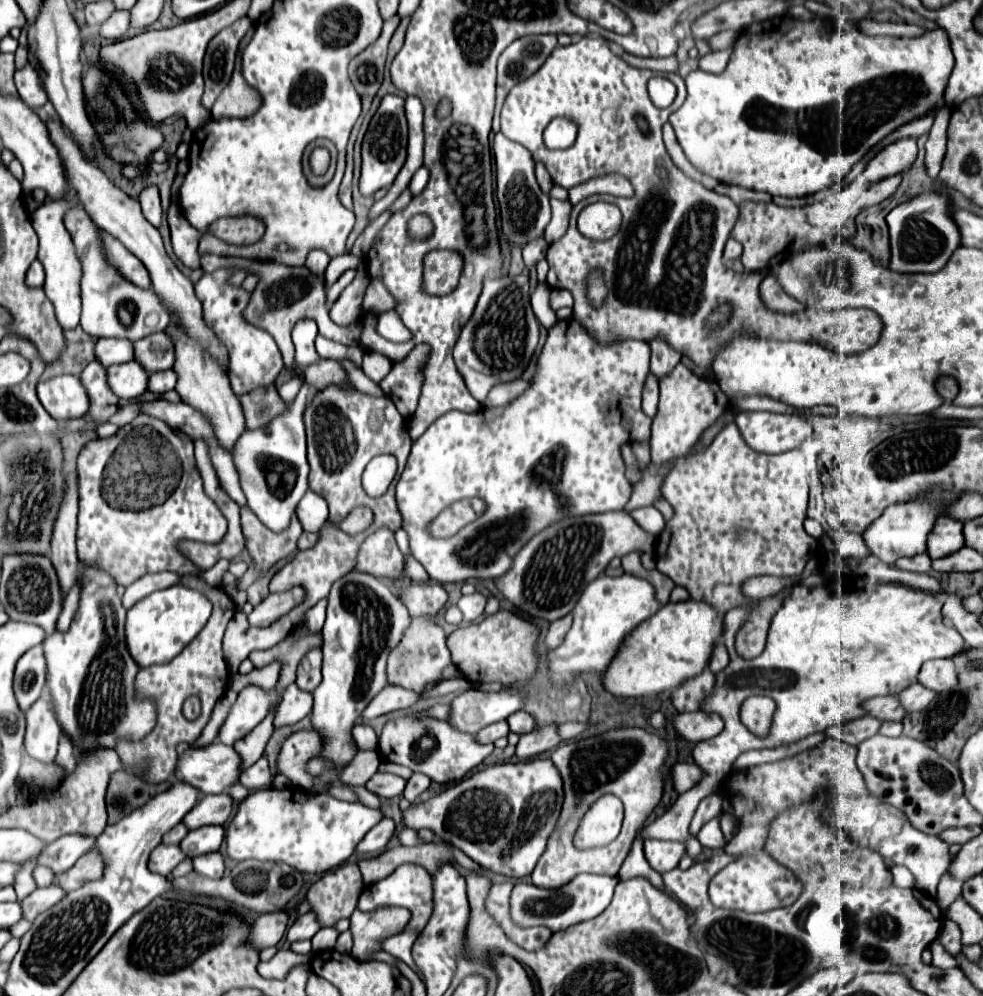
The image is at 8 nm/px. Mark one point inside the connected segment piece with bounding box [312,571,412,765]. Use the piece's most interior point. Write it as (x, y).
(365, 620)

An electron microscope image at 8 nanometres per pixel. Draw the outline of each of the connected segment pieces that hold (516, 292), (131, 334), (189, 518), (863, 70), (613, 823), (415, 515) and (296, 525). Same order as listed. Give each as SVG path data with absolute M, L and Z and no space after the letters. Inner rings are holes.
M504 275L498 279L484 279L482 293L474 307L472 317L460 331L454 347L454 361L460 375L466 381L468 391L478 403L484 403L488 391L504 381L512 381L522 375L534 347L538 343L540 323L530 307L528 277L526 275Z
M76 203L64 217L64 225L72 235L76 245L76 253L82 261L82 329L92 337L116 337L116 339L144 339L152 333L164 331L170 323L170 315L162 301L156 297L152 289L140 289L126 279L122 279L112 267L104 261L104 251L100 247L100 233L96 223L88 217L88 213Z
M138 415L138 419L134 419L134 423L128 423L126 427L118 429L118 433L108 437L108 439L92 439L90 443L84 445L84 449L80 451L80 457L78 457L78 501L80 501L80 511L78 511L78 559L82 563L92 563L94 567L104 567L108 573L112 573L112 577L116 579L118 585L130 585L132 581L140 579L146 573L160 573L160 571L172 571L176 575L202 575L202 571L196 565L192 565L188 559L184 559L184 555L178 553L176 541L178 539L194 539L194 541L204 541L204 543L220 543L224 539L226 527L228 527L222 511L204 493L202 479L200 479L200 473L198 473L196 463L194 463L192 439L188 439L188 435L184 435L182 431L170 429L164 421L148 417L148 415Z
M780 15L776 16L776 19L752 23L750 27L746 27L738 35L730 61L722 73L714 75L714 73L706 73L700 69L692 71L684 79L688 97L686 97L684 105L670 115L670 123L676 131L678 143L682 145L688 161L698 171L718 179L720 183L746 187L752 191L764 191L770 195L782 195L782 197L794 197L794 195L806 197L806 195L818 193L834 183L840 183L850 173L852 165L856 161L860 161L868 153L870 147L874 147L880 139L884 139L896 127L900 127L902 123L908 123L912 119L918 119L918 117L934 111L938 105L942 105L942 97L944 97L944 89L946 89L950 71L952 71L952 51L950 51L948 35L942 29L926 31L916 39L914 37L888 37L888 35L870 37L870 35L864 35L862 31L858 31L858 27L852 23L842 23L842 27L836 25L836 29L832 29L832 19L826 19L826 17L816 17L810 23L810 21L800 21L800 19L788 17L788 15Z
M602 795L580 821L574 835L574 845L578 849L608 845L620 833L622 817L624 809L620 799L616 799L616 795Z
M568 319L568 321L558 321L550 331L548 331L548 339L542 347L542 353L538 357L536 363L536 373L530 379L530 387L516 397L514 401L510 401L504 407L480 407L476 413L462 413L462 411L450 411L446 415L442 415L440 419L436 419L416 441L412 441L412 451L410 457L406 461L406 467L396 483L396 503L398 503L398 511L402 515L402 529L408 533L410 539L410 555L422 563L422 567L428 571L430 579L438 581L438 583L458 583L458 581L466 581L466 579L496 579L502 577L510 567L512 561L516 557L516 553L532 539L532 535L540 533L542 529L546 529L548 525L560 521L560 519L570 519L570 517L582 517L588 513L606 513L606 511L616 511L616 509L624 509L628 503L628 485L630 481L624 475L624 461L620 455L620 449L624 443L648 443L650 441L650 425L652 419L642 411L640 407L640 397L642 397L642 383L646 379L646 375L636 373L626 373L624 367L648 367L650 363L650 347L646 341L622 341L620 345L598 345L586 329L582 329L576 321ZM466 497L478 497L486 503L486 511L472 521L470 525L466 525L464 529L460 529L454 537L448 539L436 539L430 535L428 527L432 523L432 519L438 517L438 513L442 509L446 509L448 505L452 505L458 499L466 499Z
M248 505L240 509L240 515L246 535L246 549L250 551L258 571L266 571L272 563L290 555L296 549L296 541L302 535L302 525L296 513L292 515L290 525L280 533L274 533L266 525L262 525L262 521L252 513Z

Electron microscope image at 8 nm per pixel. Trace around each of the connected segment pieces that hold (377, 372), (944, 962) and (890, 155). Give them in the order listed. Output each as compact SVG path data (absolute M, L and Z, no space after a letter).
M366 353L362 369L374 383L380 383L380 379L384 379L392 369L392 363L380 353Z
M938 939L930 945L930 951L932 951L932 965L934 967L938 967L938 969L958 967L956 959L952 959L952 955L948 955L948 951L944 951L944 947L940 947L940 941Z
M906 137L906 139L898 139L890 145L886 145L866 167L864 171L864 177L872 183L876 181L882 181L890 175L896 175L896 173L902 173L906 171L914 159L916 159L916 153L918 153L918 147L916 147L916 139L912 137Z

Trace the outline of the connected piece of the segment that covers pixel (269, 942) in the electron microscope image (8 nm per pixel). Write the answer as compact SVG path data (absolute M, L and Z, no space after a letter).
M290 909L256 915L250 935L250 943L254 945L254 949L262 951L266 947L276 945L288 927L288 919L290 919Z

